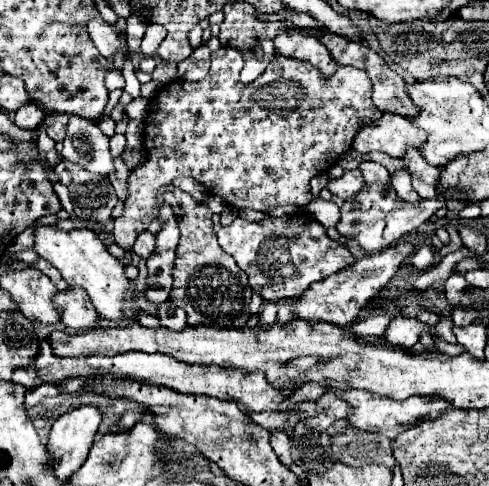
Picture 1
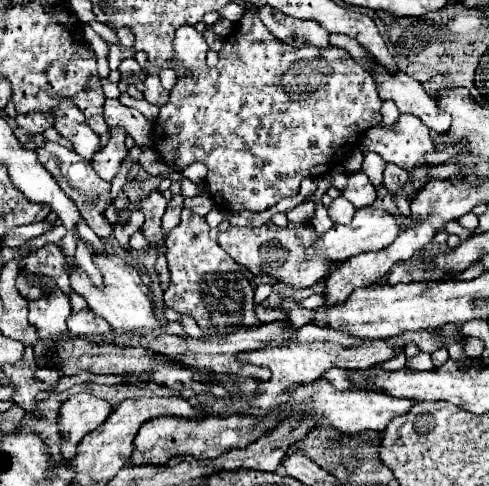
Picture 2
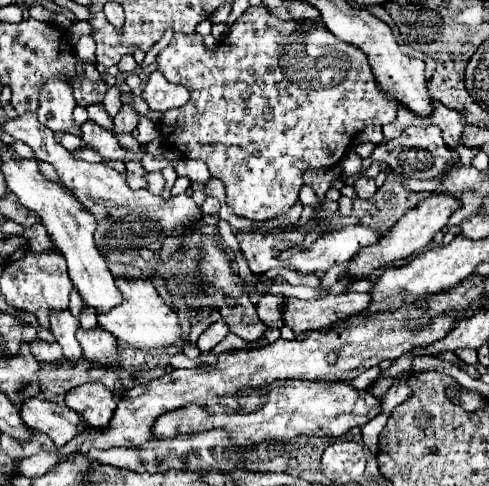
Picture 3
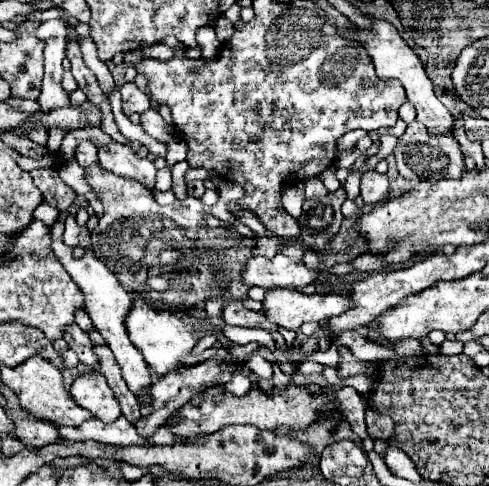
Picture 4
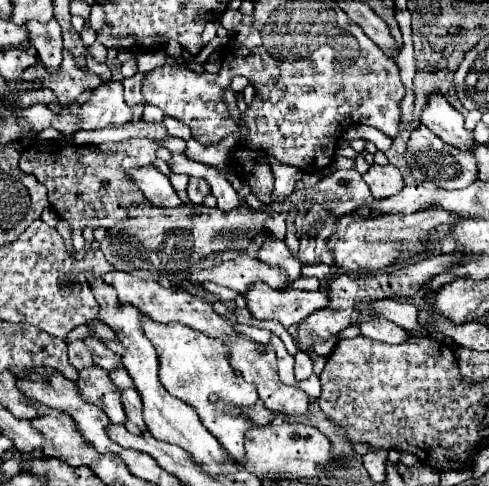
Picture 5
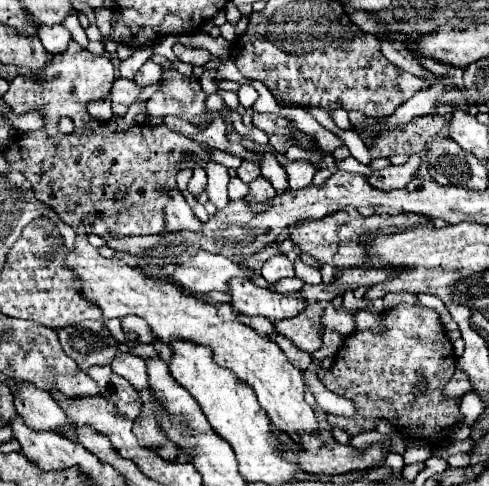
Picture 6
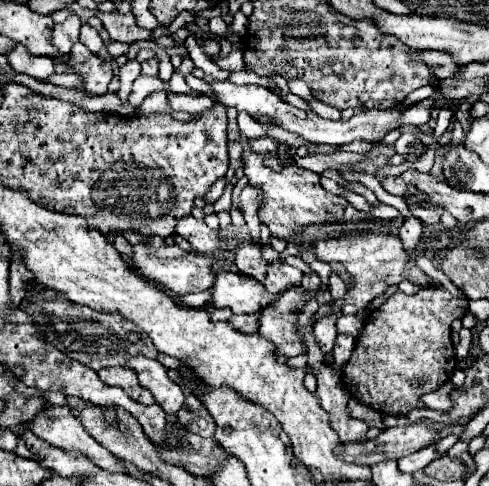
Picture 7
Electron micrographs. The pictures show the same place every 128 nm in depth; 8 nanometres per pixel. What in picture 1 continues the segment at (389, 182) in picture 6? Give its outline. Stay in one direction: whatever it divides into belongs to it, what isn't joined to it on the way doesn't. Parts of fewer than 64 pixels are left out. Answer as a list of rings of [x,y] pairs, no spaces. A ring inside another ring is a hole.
[[[348,170],[348,172],[344,172],[340,178],[330,180],[326,188],[328,188],[332,194],[336,194],[336,196],[340,196],[340,198],[346,200],[346,198],[354,196],[362,186],[364,186],[362,174],[360,174],[358,170]]]

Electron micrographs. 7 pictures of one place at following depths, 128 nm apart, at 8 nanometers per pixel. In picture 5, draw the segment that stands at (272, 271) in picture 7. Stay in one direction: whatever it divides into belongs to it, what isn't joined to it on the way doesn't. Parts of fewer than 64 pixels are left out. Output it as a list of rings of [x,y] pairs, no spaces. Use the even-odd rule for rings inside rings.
[[[264,228],[264,234],[270,236],[270,242],[264,242],[260,252],[258,252],[258,258],[262,262],[266,262],[268,266],[276,266],[276,268],[282,268],[284,272],[288,272],[288,276],[292,280],[300,278],[300,268],[302,268],[302,262],[298,256],[294,256],[290,252],[290,248],[286,246],[284,240],[276,240],[272,232],[268,232]]]

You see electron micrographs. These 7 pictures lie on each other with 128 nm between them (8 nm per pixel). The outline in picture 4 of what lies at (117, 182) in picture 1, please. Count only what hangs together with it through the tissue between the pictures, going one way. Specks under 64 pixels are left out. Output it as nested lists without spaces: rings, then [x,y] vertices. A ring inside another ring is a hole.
[[[126,82],[126,84],[120,88],[120,94],[122,94],[122,112],[124,112],[126,116],[130,116],[130,114],[134,114],[134,112],[144,114],[144,112],[150,108],[148,96],[142,94],[134,82]]]

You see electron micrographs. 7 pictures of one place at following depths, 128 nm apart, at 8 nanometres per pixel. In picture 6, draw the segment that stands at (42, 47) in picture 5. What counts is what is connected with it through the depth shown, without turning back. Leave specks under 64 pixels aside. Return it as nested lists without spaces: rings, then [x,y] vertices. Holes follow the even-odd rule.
[[[62,24],[42,26],[40,32],[38,32],[38,38],[44,44],[44,48],[46,48],[48,54],[60,54],[68,46],[68,42],[72,40],[70,32]]]

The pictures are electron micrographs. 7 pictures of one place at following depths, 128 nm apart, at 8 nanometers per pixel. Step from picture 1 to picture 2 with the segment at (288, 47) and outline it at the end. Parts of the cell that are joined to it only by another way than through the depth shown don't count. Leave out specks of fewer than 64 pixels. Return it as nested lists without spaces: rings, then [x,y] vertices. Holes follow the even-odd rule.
[[[270,6],[260,8],[258,14],[268,32],[272,32],[272,36],[276,36],[278,40],[284,40],[286,44],[292,44],[296,48],[302,44],[316,48],[328,46],[328,32],[314,20],[296,20]]]

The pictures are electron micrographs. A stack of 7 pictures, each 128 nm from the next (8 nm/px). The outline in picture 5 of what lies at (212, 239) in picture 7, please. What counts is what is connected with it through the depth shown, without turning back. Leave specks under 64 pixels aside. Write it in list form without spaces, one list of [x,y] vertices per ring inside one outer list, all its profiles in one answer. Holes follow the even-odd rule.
[[[144,166],[144,168],[134,168],[128,170],[128,178],[142,190],[142,194],[160,208],[170,208],[170,206],[180,206],[180,198],[174,192],[168,176],[164,176],[160,170],[154,166]]]

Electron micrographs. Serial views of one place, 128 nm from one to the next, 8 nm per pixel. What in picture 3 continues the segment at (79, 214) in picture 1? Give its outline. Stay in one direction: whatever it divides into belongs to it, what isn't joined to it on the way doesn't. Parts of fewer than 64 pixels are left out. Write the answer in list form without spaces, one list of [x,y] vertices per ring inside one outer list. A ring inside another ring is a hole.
[[[28,112],[28,114],[24,114],[24,116],[16,118],[16,120],[8,120],[8,122],[4,124],[4,130],[6,130],[8,134],[12,134],[16,140],[28,144],[28,146],[34,150],[34,154],[36,154],[38,160],[52,164],[54,170],[56,170],[56,174],[58,174],[58,178],[60,178],[60,182],[76,196],[76,200],[78,200],[84,208],[88,208],[88,210],[96,216],[96,222],[98,222],[98,226],[96,226],[96,236],[94,236],[96,246],[98,246],[98,250],[102,252],[102,256],[108,258],[108,260],[112,260],[112,262],[128,264],[128,262],[124,262],[124,260],[126,260],[126,254],[136,252],[138,248],[142,248],[142,246],[144,246],[144,240],[146,240],[146,242],[148,242],[148,240],[154,240],[154,238],[160,236],[160,232],[166,232],[166,236],[170,236],[172,230],[176,230],[178,226],[189,226],[192,223],[196,223],[202,217],[200,208],[192,202],[192,198],[190,198],[188,194],[170,196],[168,200],[164,200],[162,196],[154,196],[154,194],[150,194],[148,190],[132,192],[130,186],[126,184],[124,174],[116,172],[116,170],[112,170],[112,168],[108,168],[108,166],[104,166],[104,164],[90,164],[90,162],[84,162],[84,160],[74,158],[72,152],[68,152],[60,142],[54,140],[52,130],[50,130],[50,128],[44,128],[44,124],[40,124],[40,122],[38,122],[38,116],[32,114],[32,112]]]

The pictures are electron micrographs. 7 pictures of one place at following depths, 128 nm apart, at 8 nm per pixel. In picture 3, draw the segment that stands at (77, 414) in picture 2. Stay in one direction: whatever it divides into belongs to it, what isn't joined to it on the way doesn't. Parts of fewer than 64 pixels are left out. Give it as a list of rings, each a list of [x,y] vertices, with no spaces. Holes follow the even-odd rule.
[[[88,382],[78,388],[72,388],[66,394],[66,406],[76,410],[84,424],[90,428],[106,428],[110,418],[114,416],[116,400],[112,392],[100,382]]]

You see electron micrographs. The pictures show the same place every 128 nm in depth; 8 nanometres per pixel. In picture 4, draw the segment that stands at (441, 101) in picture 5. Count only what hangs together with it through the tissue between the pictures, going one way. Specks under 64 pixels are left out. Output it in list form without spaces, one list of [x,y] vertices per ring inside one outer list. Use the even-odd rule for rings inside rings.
[[[370,16],[370,20],[372,20],[372,26],[370,26],[370,28],[358,28],[358,26],[354,26],[350,32],[346,32],[346,34],[350,36],[350,40],[356,40],[356,42],[364,44],[366,52],[368,52],[370,58],[374,60],[376,74],[378,74],[382,80],[398,80],[398,82],[402,84],[408,102],[412,102],[412,106],[416,108],[416,120],[422,122],[432,136],[452,134],[454,116],[452,116],[452,114],[444,108],[444,104],[436,98],[432,80],[426,76],[424,64],[420,62],[420,56],[400,38],[398,30],[396,30],[390,22],[384,22],[384,20],[372,18],[372,16]]]

